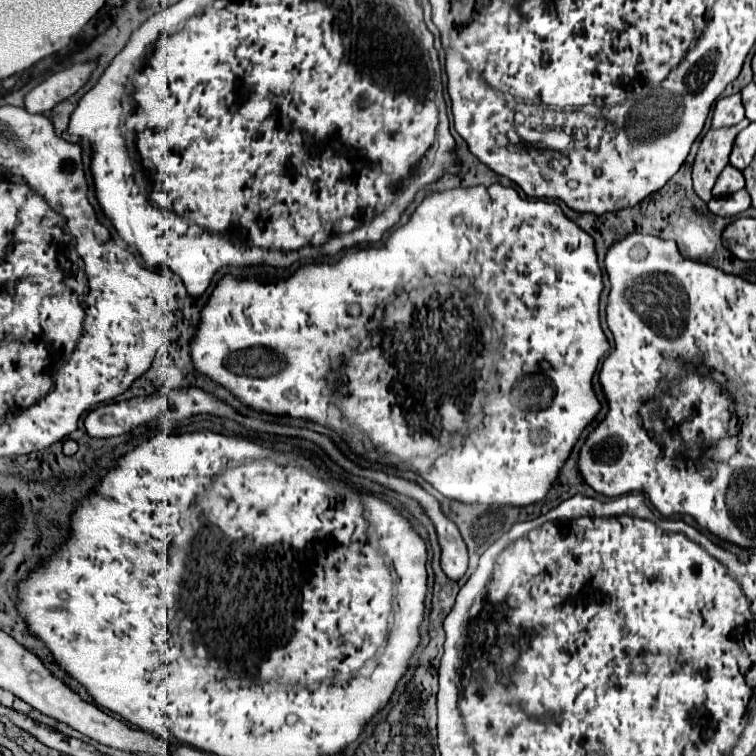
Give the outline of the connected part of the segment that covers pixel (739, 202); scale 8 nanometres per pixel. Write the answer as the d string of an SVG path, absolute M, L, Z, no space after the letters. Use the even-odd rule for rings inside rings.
M738 190L734 194L722 196L722 198L712 198L708 202L708 208L716 216L736 216L744 212L750 206L750 196L746 190Z

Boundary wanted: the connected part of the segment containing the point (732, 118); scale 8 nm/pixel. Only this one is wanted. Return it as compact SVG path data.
M740 94L728 96L728 98L718 98L712 114L712 126L722 128L722 126L734 126L744 118L744 108Z

